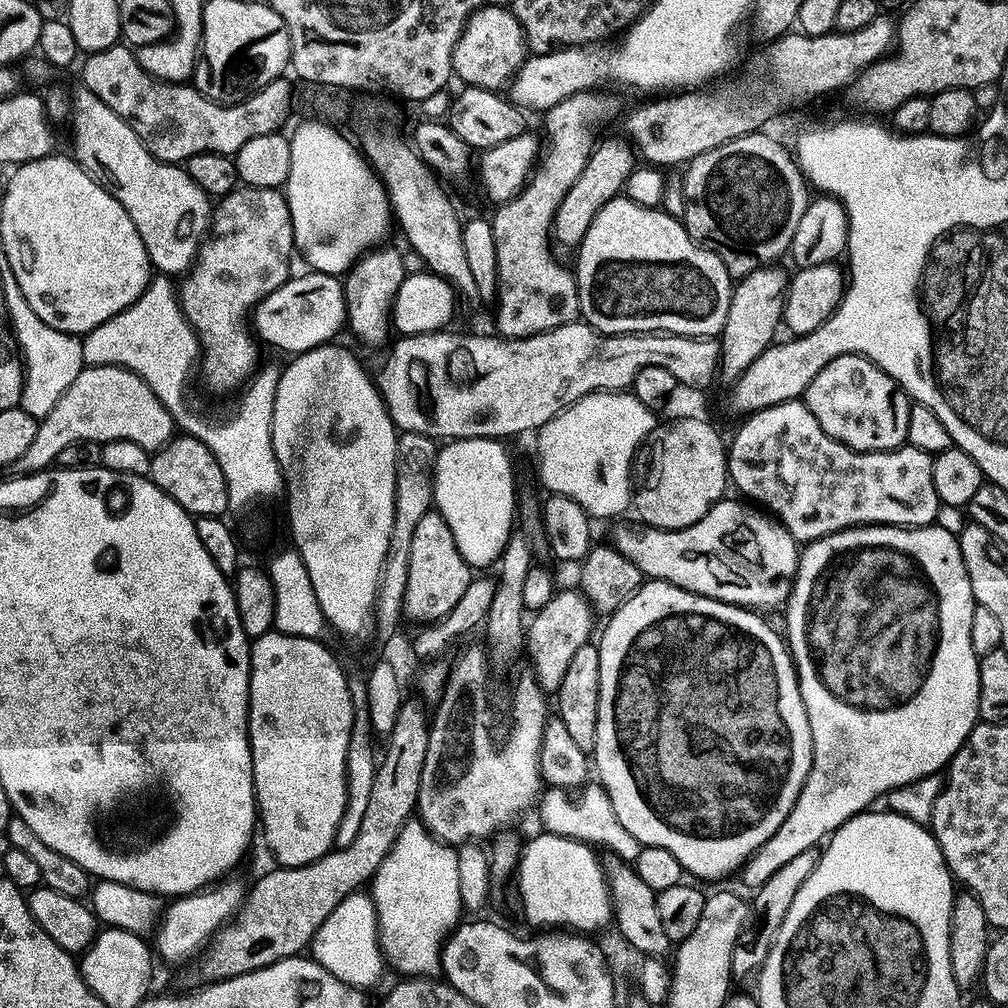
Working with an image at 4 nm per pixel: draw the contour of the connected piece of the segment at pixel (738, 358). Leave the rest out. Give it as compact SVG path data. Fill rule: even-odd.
M780 266L763 268L735 285L730 314L722 333L724 358L720 376L723 379L729 382L741 380L746 370L750 370L750 366L754 366L754 362L758 362L758 358L762 358L764 351L777 339L776 331L781 331L784 322L784 297L788 295L790 283L789 273L782 269Z

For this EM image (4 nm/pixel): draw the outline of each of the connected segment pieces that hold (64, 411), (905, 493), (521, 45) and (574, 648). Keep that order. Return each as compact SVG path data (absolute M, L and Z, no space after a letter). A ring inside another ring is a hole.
M115 366L85 367L74 378L74 386L62 394L58 406L50 410L45 420L39 421L40 433L24 453L24 457L15 465L20 474L31 474L51 469L56 464L58 454L74 442L94 442L95 444L113 444L129 440L138 442L142 450L157 453L177 435L178 425L168 407L146 386L138 374L128 368Z
M803 402L779 404L761 412L754 412L741 424L744 425L737 430L736 437L730 440L730 447L728 448L728 475L731 483L734 485L734 488L741 492L741 494L739 493L741 497L749 496L749 498L744 498L747 498L749 501L757 500L757 502L752 501L757 505L765 504L765 506L760 506L767 509L779 523L783 524L784 529L801 545L810 545L815 540L821 540L830 534L838 534L851 528L866 528L874 524L881 524L887 528L931 528L934 522L939 521L936 519L939 518L940 512L942 513L942 508L939 503L936 503L938 501L938 490L934 490L934 457L928 452L923 452L911 446L898 448L894 452L856 452L852 448L847 448L842 442L830 438L830 434L826 434L826 430L822 430L818 418L814 418L814 414L810 414L807 404ZM916 492L926 492L929 500L932 501L932 505L928 508L929 517L924 516L921 520L916 517Z
M507 7L483 8L464 25L464 33L452 55L452 66L469 88L502 90L511 85L515 75L529 59L530 49L524 38L524 27Z
M557 591L556 597L540 612L531 617L526 628L526 651L532 655L536 663L534 675L545 693L559 693L562 678L566 678L566 670L570 670L570 662L574 662L574 654L582 650L593 639L592 627L596 620L592 617L594 604L583 591Z

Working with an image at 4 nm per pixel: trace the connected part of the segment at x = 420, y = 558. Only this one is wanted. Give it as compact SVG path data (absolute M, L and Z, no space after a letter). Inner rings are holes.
M433 510L430 514L426 514L426 518L422 518L422 526L418 526L418 534L416 535L416 548L412 552L410 558L410 582L406 590L406 602L404 607L409 617L413 616L421 622L437 622L444 620L458 606L458 602L466 595L466 590L470 589L474 579L474 569L464 561L464 558L458 550L458 542L454 540L454 534L450 530L450 526L446 522L446 518L442 518L439 511Z

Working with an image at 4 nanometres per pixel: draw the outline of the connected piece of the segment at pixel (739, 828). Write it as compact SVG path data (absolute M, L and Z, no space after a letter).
M653 580L645 583L633 596L629 596L615 612L611 613L609 620L612 621L609 622L604 637L598 640L600 661L602 662L602 690L600 691L600 705L598 706L598 742L594 753L594 768L595 771L596 768L600 771L600 780L604 783L605 790L608 791L608 800L612 803L612 812L616 815L617 825L620 828L630 830L630 834L634 834L634 838L638 838L641 846L670 850L670 854L674 854L674 858L678 858L678 862L682 862L685 873L689 877L697 876L700 880L724 880L727 876L734 875L735 872L737 875L744 865L752 859L753 854L763 844L770 842L770 838L774 838L774 834L778 834L782 822L786 822L790 818L790 814L802 794L804 784L808 781L809 774L812 773L812 731L808 721L808 711L802 702L800 680L796 676L796 665L792 662L792 653L788 651L788 645L782 639L781 633L779 636L760 616L763 615L746 608L740 608L737 604L723 604L705 596L696 596L694 593L682 590L673 584Z

